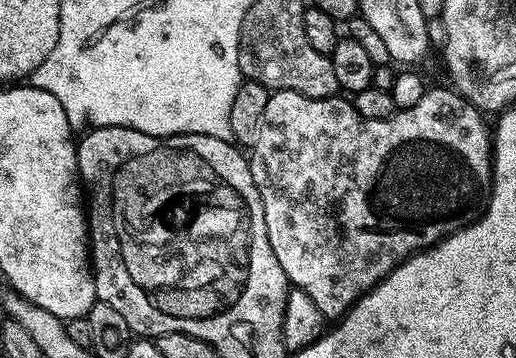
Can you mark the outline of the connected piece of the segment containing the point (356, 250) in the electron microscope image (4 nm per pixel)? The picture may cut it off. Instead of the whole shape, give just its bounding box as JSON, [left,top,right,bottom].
[250,87,492,321]

